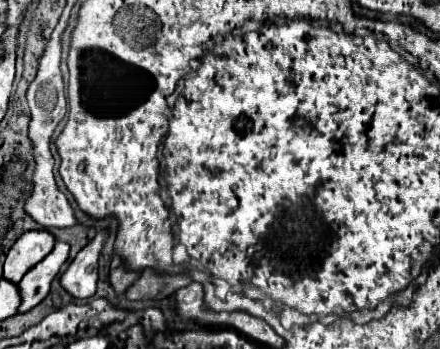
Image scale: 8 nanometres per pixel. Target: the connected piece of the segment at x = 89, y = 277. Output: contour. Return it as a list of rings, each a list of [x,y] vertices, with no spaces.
[[[101,229],[87,247],[83,247],[77,257],[71,261],[69,269],[61,275],[61,285],[75,297],[75,299],[89,299],[97,291],[99,279],[99,257],[101,249],[109,237],[109,229]]]

